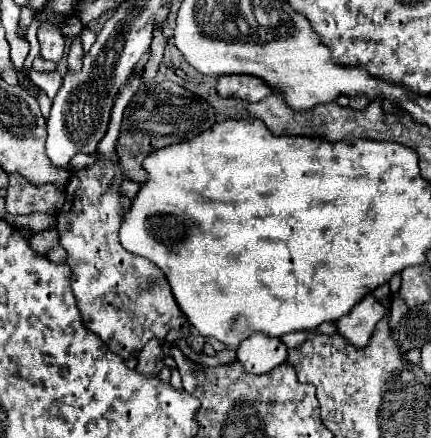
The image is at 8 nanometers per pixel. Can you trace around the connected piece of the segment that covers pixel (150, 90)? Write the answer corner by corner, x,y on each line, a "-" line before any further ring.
175,82
143,86
137,92
137,96
133,96
133,100
129,102
129,106
123,112
121,132
117,138
119,166
129,180
143,184
145,170
141,168
141,164
147,154
151,154
157,148
183,142
185,138
189,140
189,138
201,134
203,130
211,128
213,124
215,124
215,112
209,106
209,102
205,102
203,98
185,90
183,86
179,86

